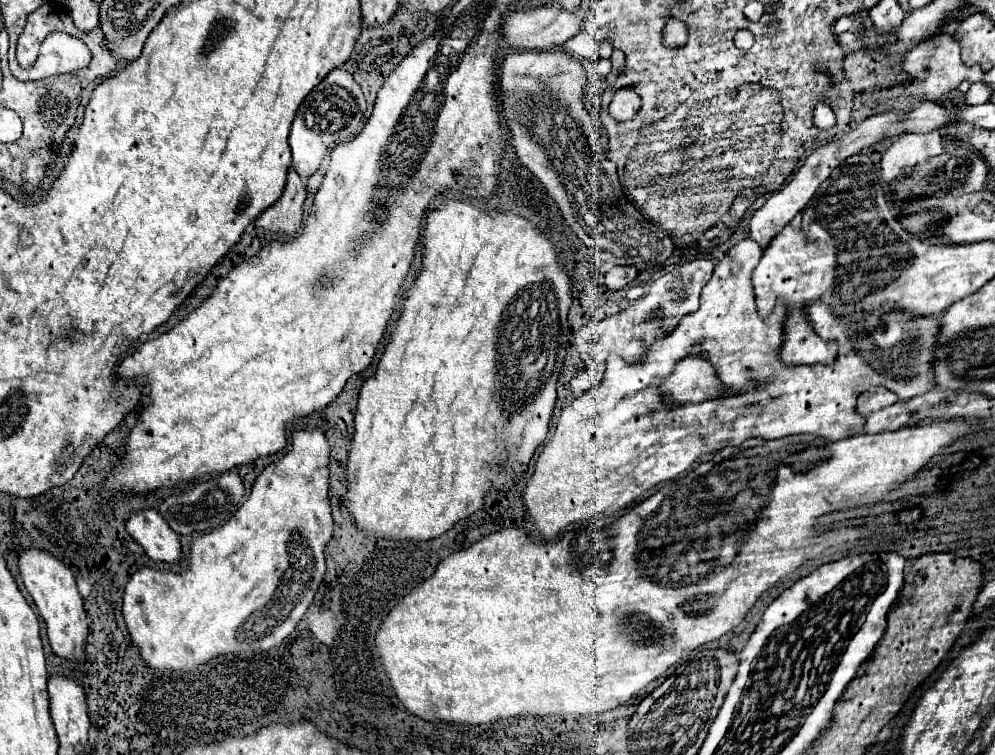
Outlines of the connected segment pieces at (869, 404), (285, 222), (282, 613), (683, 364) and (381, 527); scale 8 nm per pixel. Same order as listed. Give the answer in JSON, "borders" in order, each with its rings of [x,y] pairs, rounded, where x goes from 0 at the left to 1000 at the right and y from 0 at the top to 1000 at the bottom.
{"borders":[[[[883,511],[883,514],[875,514],[875,519],[867,519],[861,527],[861,548],[863,551],[873,551],[877,546],[883,546],[895,535],[899,535],[904,530],[902,522],[893,519],[891,514]]],[[[292,223],[282,262],[272,275],[268,275],[256,291],[256,297],[260,302],[284,307],[284,310],[298,307],[301,299],[303,299],[303,283],[305,283],[307,262],[309,262],[309,249],[303,241],[301,230]]],[[[305,570],[305,572],[294,572],[294,588],[292,596],[278,612],[270,615],[256,636],[250,660],[242,668],[242,673],[236,678],[232,689],[228,689],[224,697],[198,710],[192,721],[192,736],[190,736],[190,750],[184,758],[172,758],[172,755],[154,755],[154,752],[142,752],[138,755],[124,784],[124,819],[128,826],[128,834],[132,840],[134,856],[140,858],[140,866],[146,877],[156,890],[188,890],[198,882],[208,879],[210,874],[230,866],[230,864],[240,864],[240,861],[252,861],[252,864],[268,864],[276,856],[280,856],[301,826],[305,819],[307,808],[311,805],[325,763],[327,763],[327,723],[335,710],[335,681],[333,681],[333,668],[331,668],[331,588],[325,572],[321,570]]],[[[690,469],[686,472],[686,477],[682,477],[678,482],[678,490],[662,509],[662,517],[678,535],[703,535],[707,530],[723,530],[729,527],[729,509],[723,503],[719,487],[713,482],[713,477],[709,477],[709,472],[705,469]]],[[[447,262],[443,273],[429,283],[425,321],[425,358],[421,360],[421,368],[415,374],[415,381],[407,392],[403,421],[399,424],[397,440],[393,442],[393,456],[389,456],[387,469],[383,472],[379,493],[373,501],[369,501],[363,514],[357,548],[355,591],[349,612],[347,668],[357,694],[379,710],[399,715],[433,715],[437,710],[443,710],[459,689],[479,678],[485,670],[487,652],[493,644],[502,649],[512,649],[518,641],[518,636],[528,625],[538,593],[548,585],[552,559],[556,554],[556,540],[560,532],[558,511],[566,487],[568,461],[572,456],[570,413],[576,400],[576,379],[568,352],[562,344],[562,334],[552,321],[548,307],[544,307],[534,291],[530,291],[524,283],[508,278],[491,281],[471,262]]]]}

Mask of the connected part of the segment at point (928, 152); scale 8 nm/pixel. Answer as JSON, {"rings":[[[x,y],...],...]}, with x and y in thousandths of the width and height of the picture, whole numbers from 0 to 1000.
{"rings":[[[944,175],[936,177],[910,177],[885,209],[885,233],[891,249],[891,260],[895,262],[893,246],[906,238],[912,228],[916,228],[922,217],[930,217],[934,209],[944,207],[948,201],[948,188]]]}

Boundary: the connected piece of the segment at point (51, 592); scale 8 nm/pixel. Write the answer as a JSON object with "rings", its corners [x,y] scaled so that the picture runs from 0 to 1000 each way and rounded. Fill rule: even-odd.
{"rings":[[[29,726],[19,736],[19,758],[21,758],[25,779],[29,781],[39,813],[43,816],[47,826],[47,842],[49,842],[53,864],[61,872],[83,877],[85,874],[83,856],[85,856],[89,829],[87,829],[87,816],[83,808],[83,792],[77,784],[75,766],[69,750],[45,728]]]}

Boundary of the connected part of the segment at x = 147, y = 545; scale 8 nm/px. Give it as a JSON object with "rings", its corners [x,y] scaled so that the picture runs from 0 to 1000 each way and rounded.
{"rings":[[[138,675],[126,691],[128,705],[144,723],[152,742],[178,744],[182,721],[158,675]]]}

